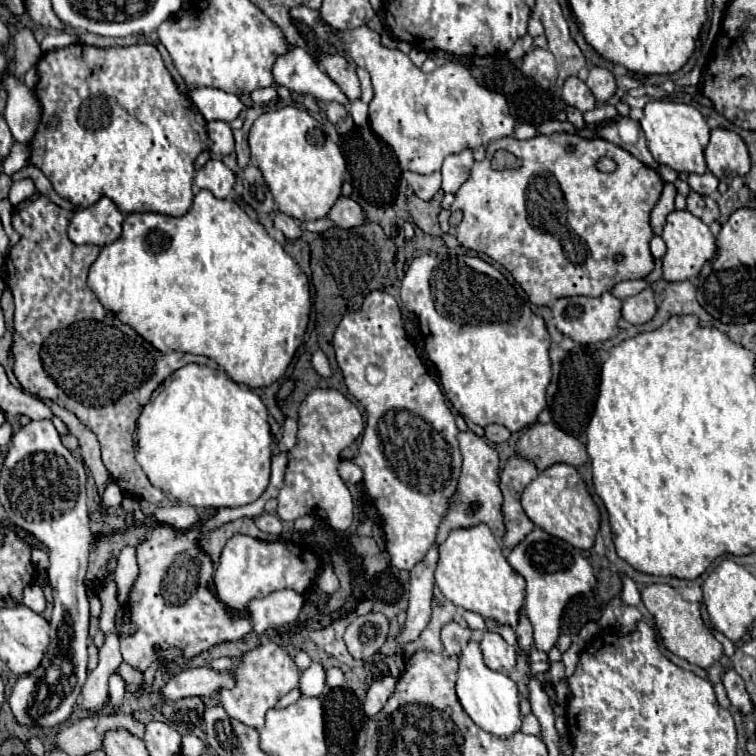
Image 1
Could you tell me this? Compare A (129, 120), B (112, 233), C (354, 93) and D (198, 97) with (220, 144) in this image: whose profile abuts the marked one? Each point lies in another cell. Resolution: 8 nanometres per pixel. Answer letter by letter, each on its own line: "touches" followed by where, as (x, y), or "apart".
A: touches (208, 136)
B: apart
C: apart
D: touches (221, 121)

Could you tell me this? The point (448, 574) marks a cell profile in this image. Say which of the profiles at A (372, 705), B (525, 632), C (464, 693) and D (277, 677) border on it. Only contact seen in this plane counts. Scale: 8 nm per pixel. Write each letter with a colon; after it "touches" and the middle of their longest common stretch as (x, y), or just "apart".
A: apart
B: touches (518, 617)
C: apart
D: apart

